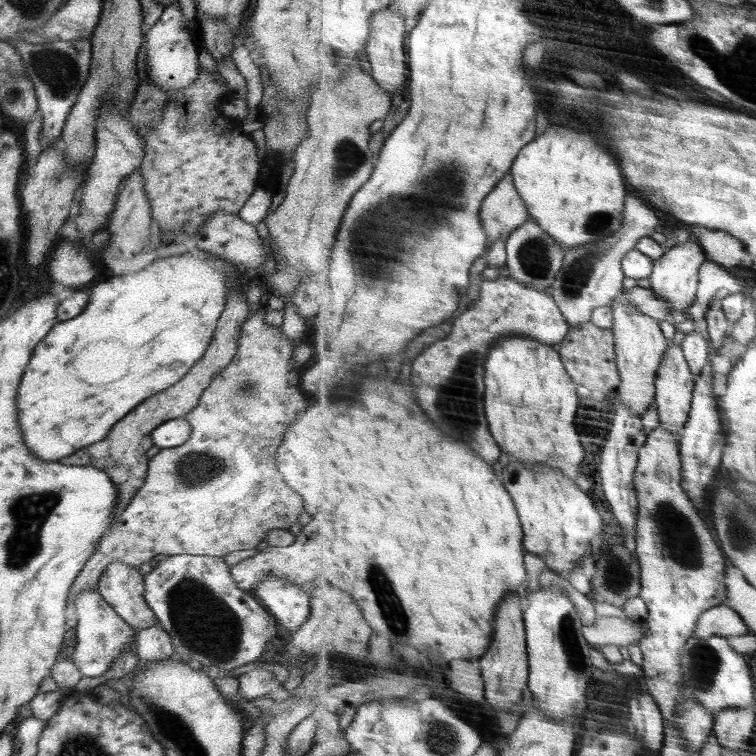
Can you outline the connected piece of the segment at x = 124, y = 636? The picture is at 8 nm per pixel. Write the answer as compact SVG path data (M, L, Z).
M89 588L77 594L75 598L76 618L78 623L73 630L77 644L71 660L82 676L94 678L110 670L112 661L121 656L135 642L134 629L114 612L114 609L97 593L97 588Z

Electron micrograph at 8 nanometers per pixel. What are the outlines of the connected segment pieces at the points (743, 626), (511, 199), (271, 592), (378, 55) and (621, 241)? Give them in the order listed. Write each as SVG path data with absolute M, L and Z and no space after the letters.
M722 604L703 614L696 637L746 636L754 634L744 617L731 606Z
M512 173L505 176L495 191L488 195L483 204L482 219L490 246L499 240L508 240L531 219L530 208Z
M267 574L252 592L255 598L265 606L265 609L293 634L308 620L311 608L309 592L305 586L298 586L283 579L283 576Z
M391 7L381 10L374 15L372 36L367 46L369 59L373 66L372 75L384 90L404 94L410 83L409 51L408 51L408 21L401 12L394 12Z
M627 196L627 207L623 227L608 238L598 240L597 244L583 244L567 252L563 267L558 273L556 282L550 288L550 294L563 309L564 316L571 324L571 330L576 330L581 324L593 320L594 311L601 306L612 305L626 290L627 272L623 260L637 248L643 238L652 236L654 230L660 227L658 212L648 206L638 196Z

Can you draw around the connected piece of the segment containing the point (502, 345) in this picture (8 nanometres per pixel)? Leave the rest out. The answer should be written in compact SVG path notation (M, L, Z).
M505 336L495 344L492 349L492 356L488 357L486 381L487 381L487 396L486 396L486 410L490 416L490 424L492 424L492 432L496 432L496 440L500 444L500 448L504 448L504 452L508 452L510 456L514 456L518 462L530 462L530 464L539 464L540 468L552 466L552 468L564 468L564 472L568 472L568 476L572 476L574 480L578 480L578 470L586 458L586 450L584 444L580 440L580 434L576 430L576 416L580 412L580 394L578 394L578 384L572 379L568 373L567 366L564 365L562 355L558 350L558 346L546 344L539 340L534 340L531 336Z

